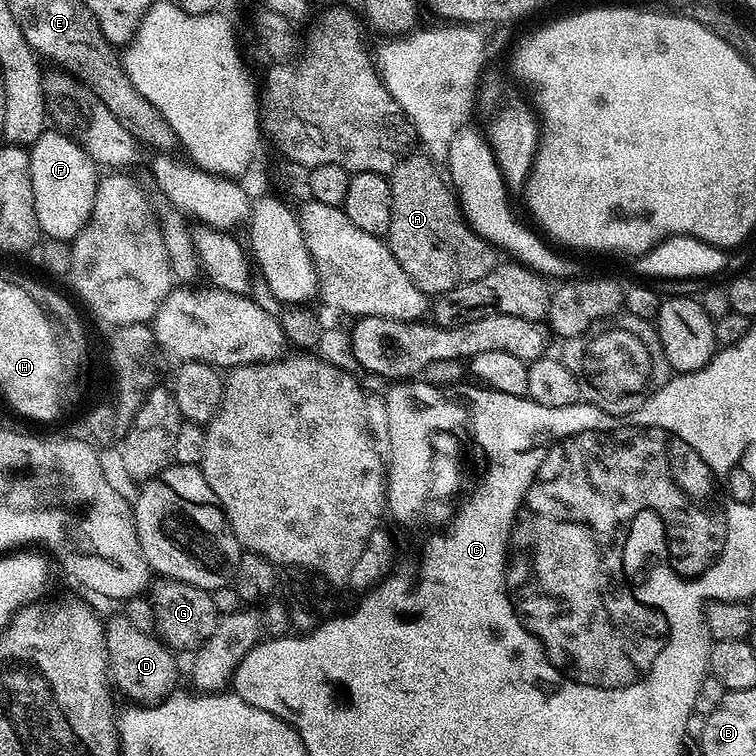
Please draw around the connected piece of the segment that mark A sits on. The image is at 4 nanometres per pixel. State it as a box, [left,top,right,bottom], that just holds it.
[386,154,498,298]

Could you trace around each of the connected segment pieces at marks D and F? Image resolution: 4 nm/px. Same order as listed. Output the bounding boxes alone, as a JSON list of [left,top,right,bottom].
[[104,615,177,706],[30,130,98,240]]

